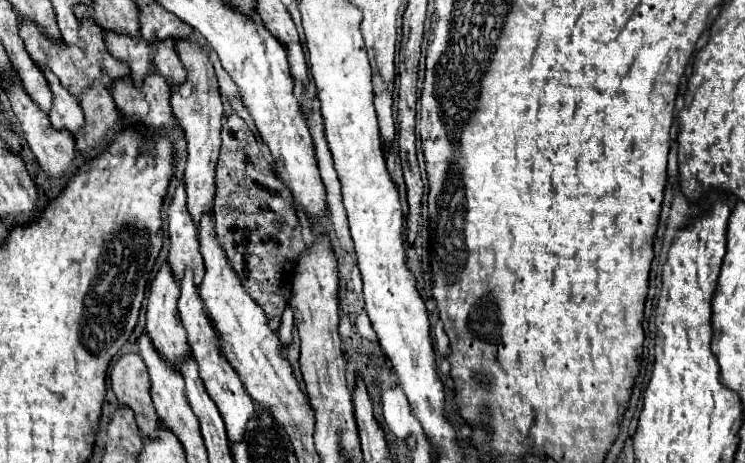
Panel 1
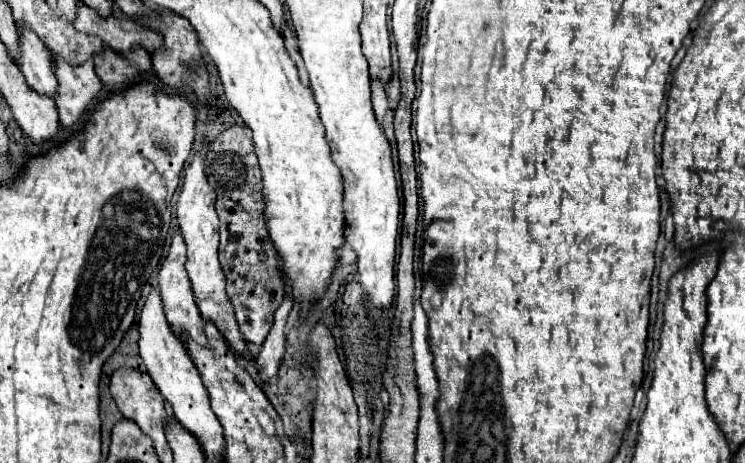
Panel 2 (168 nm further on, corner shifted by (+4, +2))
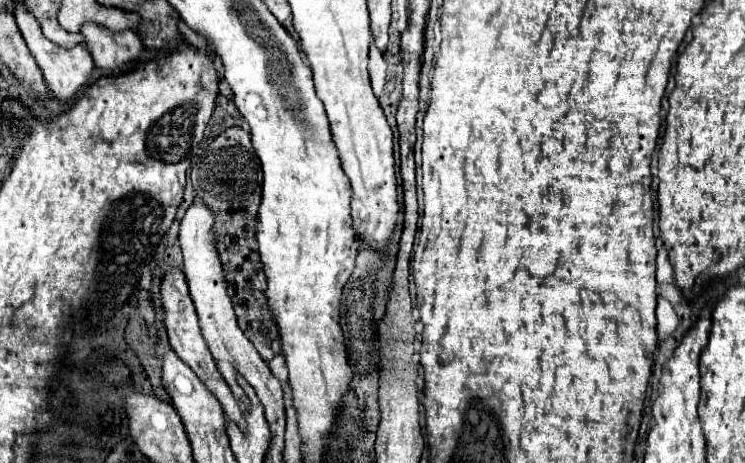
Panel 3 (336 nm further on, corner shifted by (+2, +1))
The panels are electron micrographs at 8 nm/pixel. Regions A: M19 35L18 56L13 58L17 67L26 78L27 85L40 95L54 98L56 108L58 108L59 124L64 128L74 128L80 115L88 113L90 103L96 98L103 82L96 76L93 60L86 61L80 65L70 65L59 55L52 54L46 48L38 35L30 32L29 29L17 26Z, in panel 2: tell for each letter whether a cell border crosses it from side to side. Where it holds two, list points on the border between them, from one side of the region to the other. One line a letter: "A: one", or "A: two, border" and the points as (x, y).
A: two, border (53, 54), (52, 63), (55, 66), (57, 81), (54, 97)

